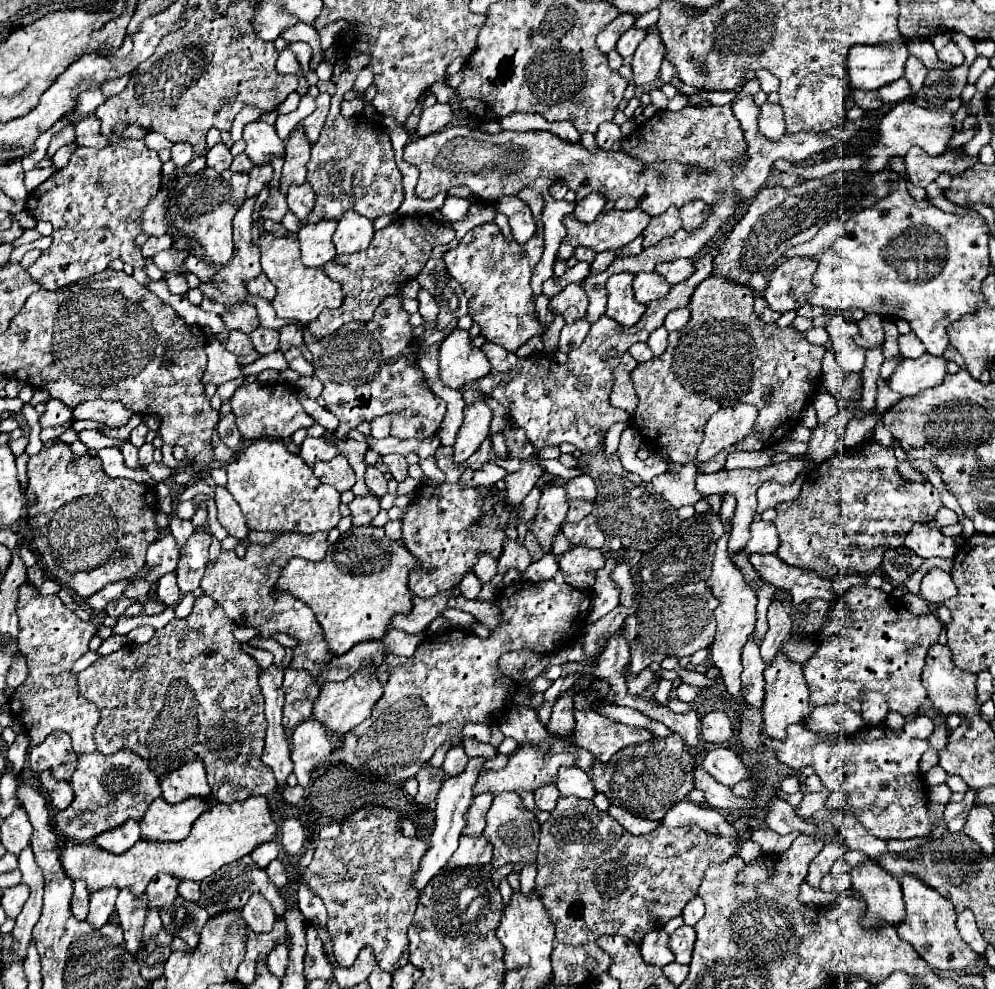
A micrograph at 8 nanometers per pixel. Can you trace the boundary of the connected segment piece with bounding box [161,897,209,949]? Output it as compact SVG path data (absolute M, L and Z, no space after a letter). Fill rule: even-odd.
M177 897L175 903L167 907L167 911L161 911L161 919L171 935L181 937L191 949L195 949L199 943L199 931L209 919L209 913L201 905Z

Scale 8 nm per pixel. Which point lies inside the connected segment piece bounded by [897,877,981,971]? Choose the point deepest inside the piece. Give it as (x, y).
(929, 925)

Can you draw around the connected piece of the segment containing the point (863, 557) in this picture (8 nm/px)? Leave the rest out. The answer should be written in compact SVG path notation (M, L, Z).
M871 439L871 441L861 441L861 443L855 445L855 447L845 447L845 449L841 449L841 451L835 453L831 459L827 459L825 463L821 463L817 469L813 469L813 471L807 473L807 479L805 479L805 483L803 483L803 487L801 487L801 493L799 493L799 497L797 497L795 501L785 501L785 503L779 503L779 507L775 507L775 509L777 509L777 517L775 517L773 523L775 523L775 527L777 527L777 531L779 531L779 539L781 539L781 547L779 547L779 551L777 551L779 559L783 559L785 563L789 563L789 565L793 565L793 567L801 567L801 569L815 571L815 573L817 573L819 577L823 577L823 579L837 579L837 577L847 575L849 571L851 571L853 575L877 571L877 569L881 567L883 553L885 553L887 549L901 547L903 541L905 541L905 537L907 537L907 533L913 529L915 523L929 523L929 521L933 521L935 515L937 515L937 511L943 507L941 497L939 497L939 489L935 489L931 483L919 483L919 481L905 479L907 489L899 489L899 483L903 483L903 477L901 477L901 473L897 471L897 459L895 459L895 455L893 455L893 447L885 447L885 445L881 445L881 443L877 443L877 441Z

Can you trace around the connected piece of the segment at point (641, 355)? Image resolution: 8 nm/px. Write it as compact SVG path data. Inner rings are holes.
M635 343L635 345L629 349L629 353L631 353L639 363L643 363L643 361L647 361L647 359L653 357L653 355L651 355L651 349L649 349L645 343Z

